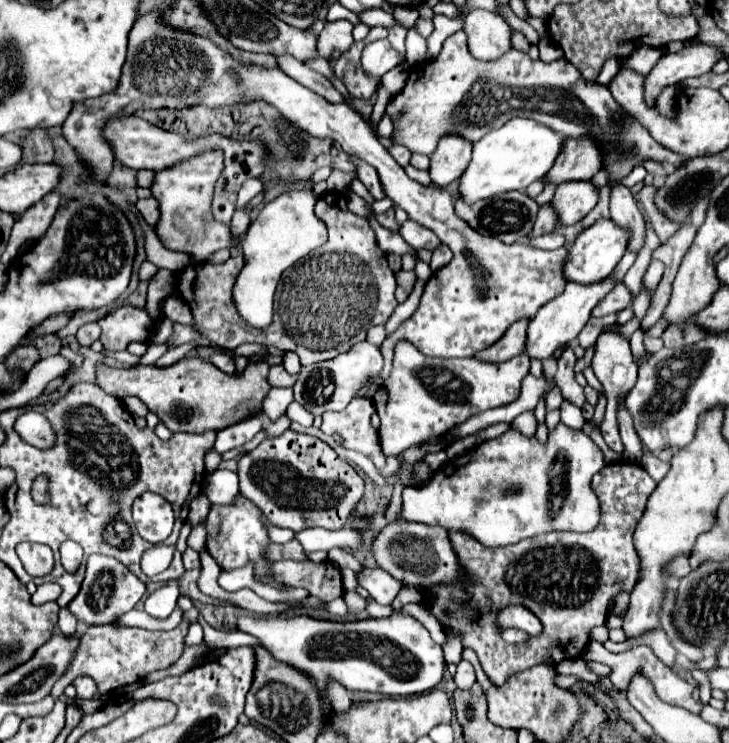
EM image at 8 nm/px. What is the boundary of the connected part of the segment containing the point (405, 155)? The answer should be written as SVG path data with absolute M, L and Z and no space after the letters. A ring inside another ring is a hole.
M393 143L393 145L388 149L388 151L402 167L410 163L412 153L405 146Z

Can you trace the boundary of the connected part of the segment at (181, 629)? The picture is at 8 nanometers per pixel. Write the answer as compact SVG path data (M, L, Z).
M182 620L174 630L168 632L150 632L144 628L134 626L118 626L118 624L100 624L90 626L86 634L82 636L82 644L74 656L74 664L70 664L68 672L54 684L52 698L60 698L64 694L64 688L76 678L76 676L92 676L100 688L100 692L110 692L114 688L122 688L132 682L144 680L150 672L168 668L174 664L182 650L184 650L184 636L188 632L188 622Z

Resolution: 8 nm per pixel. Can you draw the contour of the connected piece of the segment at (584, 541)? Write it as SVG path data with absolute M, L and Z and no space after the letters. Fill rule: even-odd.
M608 464L592 478L592 490L600 500L600 522L590 532L548 532L542 536L534 536L528 540L522 540L518 544L502 546L502 548L488 548L480 544L476 538L472 538L466 532L448 532L448 538L452 542L452 548L456 552L458 564L466 578L470 578L468 584L438 584L424 590L424 600L420 606L424 606L434 618L438 618L442 630L446 634L454 634L462 640L464 648L472 648L478 654L478 660L490 678L494 686L506 684L506 680L518 672L524 672L536 664L550 664L552 662L552 648L560 646L560 652L564 658L570 658L570 654L580 656L580 652L590 642L590 630L594 626L606 624L608 614L608 600L618 590L630 592L638 580L638 554L632 544L632 532L646 508L648 496L654 492L656 482L648 476L646 470L638 464ZM508 604L522 604L530 612L538 616L544 630L538 636L528 636L526 642L508 644L502 638L502 628L498 626L498 612L506 608Z

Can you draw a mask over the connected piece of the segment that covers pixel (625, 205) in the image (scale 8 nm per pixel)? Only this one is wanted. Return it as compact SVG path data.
M616 186L610 194L610 214L614 224L630 232L628 250L632 254L638 254L644 246L646 238L646 222L642 212L636 206L636 200L632 198L632 192L624 186Z

